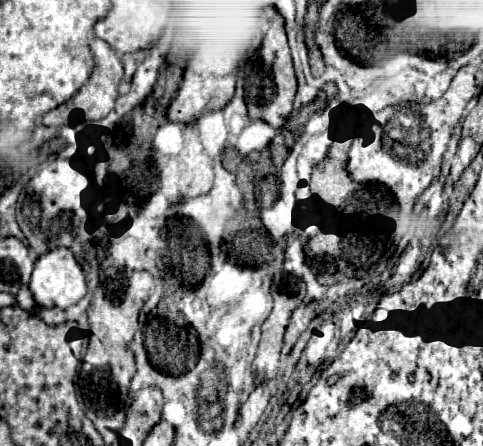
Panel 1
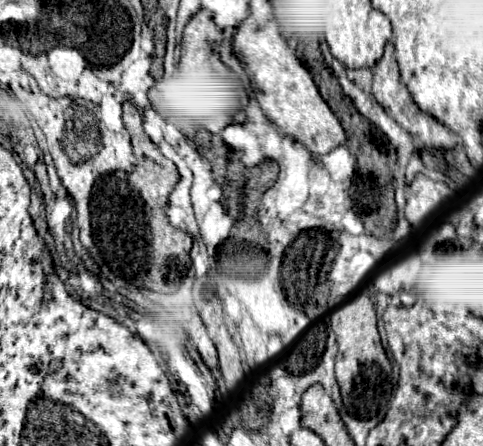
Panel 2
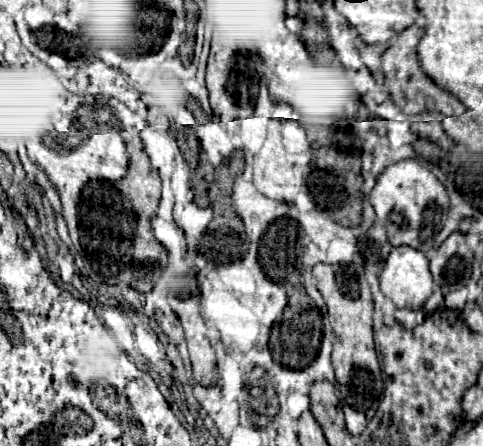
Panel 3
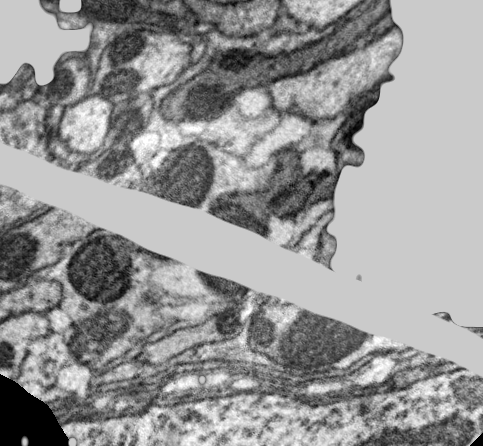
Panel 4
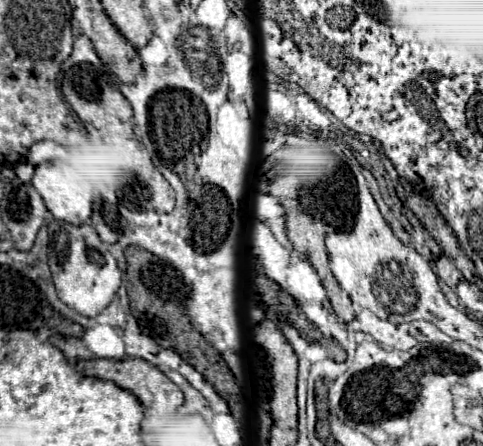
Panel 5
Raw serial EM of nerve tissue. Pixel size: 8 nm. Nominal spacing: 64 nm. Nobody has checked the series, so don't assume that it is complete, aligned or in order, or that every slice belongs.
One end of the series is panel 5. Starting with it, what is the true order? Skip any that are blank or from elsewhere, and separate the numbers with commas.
5, 3, 1, 4, 2

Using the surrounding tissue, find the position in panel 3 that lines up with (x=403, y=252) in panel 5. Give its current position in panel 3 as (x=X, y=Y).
(x=49, y=158)

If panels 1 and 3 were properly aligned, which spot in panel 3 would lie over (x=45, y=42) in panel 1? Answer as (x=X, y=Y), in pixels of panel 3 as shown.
(x=467, y=31)

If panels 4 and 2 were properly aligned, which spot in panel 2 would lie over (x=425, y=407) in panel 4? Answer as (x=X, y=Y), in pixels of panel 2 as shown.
(x=3, y=209)

